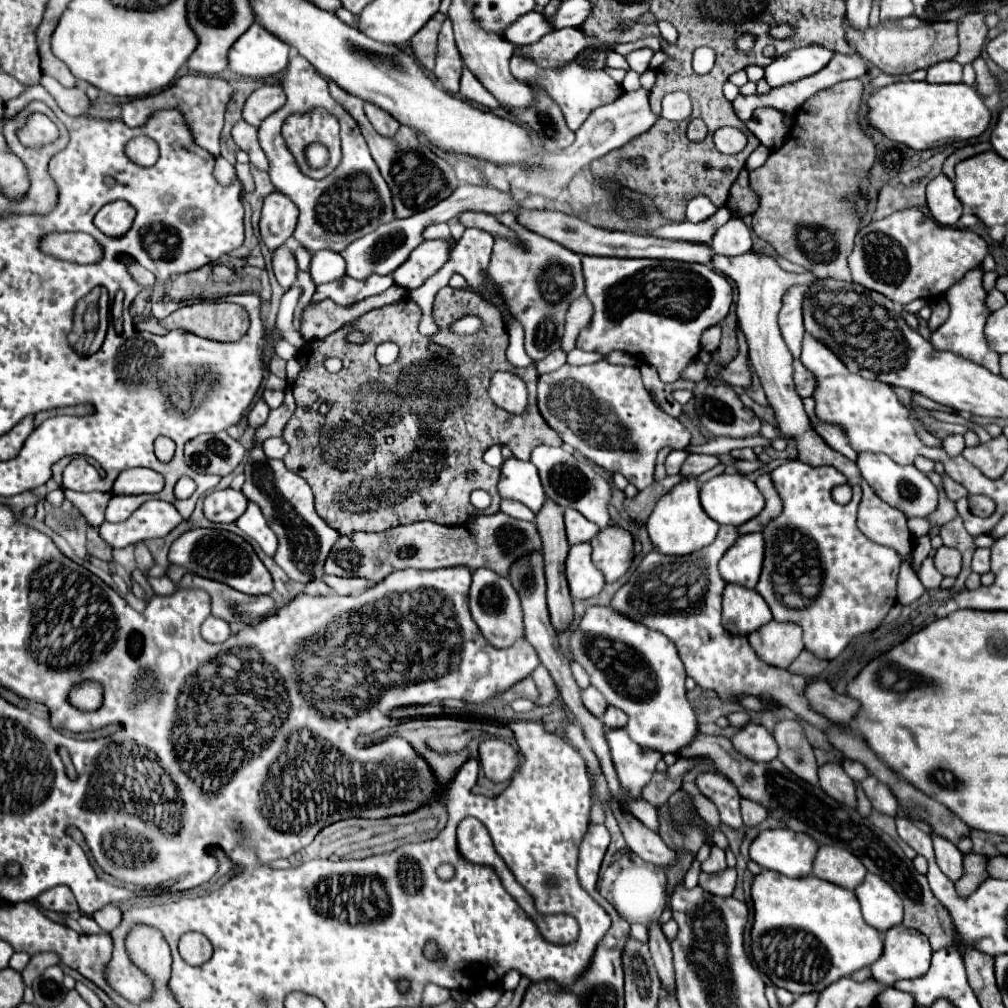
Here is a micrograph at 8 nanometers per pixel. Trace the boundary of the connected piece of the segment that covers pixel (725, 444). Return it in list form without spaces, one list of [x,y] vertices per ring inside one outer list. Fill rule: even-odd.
[[[762,436],[747,437],[741,439],[720,437],[708,441],[701,446],[688,445],[690,453],[703,453],[711,455],[729,454],[733,449],[755,448],[755,447],[769,447],[772,440],[766,439]]]

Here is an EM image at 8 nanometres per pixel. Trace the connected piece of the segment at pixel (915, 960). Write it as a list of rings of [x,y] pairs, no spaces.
[[[903,925],[891,927],[883,937],[883,953],[869,967],[871,975],[885,985],[901,979],[915,979],[927,973],[931,961],[931,945],[927,937]]]

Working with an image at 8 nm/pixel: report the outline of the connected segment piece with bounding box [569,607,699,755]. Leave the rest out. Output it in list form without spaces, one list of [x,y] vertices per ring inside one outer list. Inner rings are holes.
[[[589,607],[579,623],[579,629],[571,633],[569,649],[573,653],[573,659],[581,663],[581,667],[591,675],[591,685],[603,693],[607,703],[629,715],[625,731],[635,743],[663,755],[679,755],[683,747],[695,741],[699,733],[699,721],[687,701],[685,669],[677,655],[677,647],[667,637],[663,637],[663,633],[639,625],[637,621],[623,617],[621,613],[611,611],[611,607]]]

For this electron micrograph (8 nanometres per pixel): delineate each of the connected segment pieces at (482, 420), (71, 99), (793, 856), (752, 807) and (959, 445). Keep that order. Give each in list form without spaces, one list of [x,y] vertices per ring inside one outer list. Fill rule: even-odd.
[[[443,287],[433,303],[433,319],[439,325],[439,333],[433,337],[425,337],[417,331],[421,309],[413,301],[401,301],[399,305],[389,305],[375,309],[371,313],[365,313],[355,325],[345,325],[343,329],[331,333],[325,339],[307,341],[299,353],[297,361],[301,365],[301,371],[297,379],[293,381],[291,389],[297,401],[295,415],[287,421],[283,429],[283,439],[289,443],[289,453],[285,455],[283,463],[289,471],[301,475],[315,495],[315,509],[317,513],[339,533],[353,533],[353,531],[385,531],[397,525],[407,525],[415,521],[435,521],[435,523],[457,523],[465,521],[469,515],[491,515],[499,511],[499,493],[497,493],[497,481],[499,471],[483,461],[483,453],[495,445],[495,443],[507,443],[515,457],[529,459],[529,453],[535,445],[561,445],[561,439],[549,425],[543,421],[539,407],[537,407],[537,381],[539,375],[535,373],[535,367],[531,369],[517,369],[505,359],[505,349],[509,345],[507,331],[503,325],[501,315],[497,309],[487,303],[483,297],[479,297],[473,291],[467,289],[453,289]],[[465,313],[477,315],[483,319],[483,331],[473,337],[457,337],[449,333],[449,325],[463,317]],[[351,331],[361,331],[367,335],[365,343],[349,343],[345,337]],[[391,341],[401,351],[393,365],[381,367],[375,359],[375,349]],[[429,343],[441,343],[453,351],[451,357],[437,359],[427,353]],[[327,357],[339,357],[343,361],[343,369],[339,373],[329,373],[323,365]],[[497,371],[511,371],[519,375],[529,391],[529,403],[523,413],[507,413],[505,409],[499,409],[491,397],[489,397],[489,381],[493,373]],[[327,379],[339,379],[339,381],[357,381],[359,387],[317,387],[325,385]],[[319,401],[333,401],[331,413],[321,415],[319,413]],[[305,407],[311,407],[311,411],[305,411]],[[301,427],[305,431],[303,439],[295,437],[295,429]],[[393,437],[393,445],[385,445],[385,439]],[[467,469],[475,469],[477,475],[473,481],[465,477]],[[485,489],[491,495],[491,505],[487,509],[477,507],[465,507],[465,499],[469,501],[471,491]]]
[[[43,75],[43,77],[41,77],[41,85],[53,95],[53,99],[57,101],[57,105],[59,105],[67,115],[79,117],[79,115],[85,115],[87,109],[91,107],[91,101],[89,101],[89,97],[85,95],[83,87],[63,87],[59,81],[55,81],[55,79],[49,77],[49,75]]]
[[[783,827],[761,831],[753,839],[749,855],[763,869],[773,869],[787,877],[803,877],[811,873],[815,849],[819,849],[817,841]]]
[[[741,799],[741,815],[743,815],[743,823],[747,827],[755,827],[767,817],[767,809],[755,801]]]
[[[949,435],[943,439],[943,449],[947,451],[949,457],[957,457],[963,451],[965,443],[963,443],[963,435]]]

